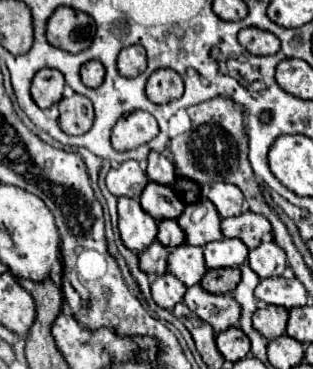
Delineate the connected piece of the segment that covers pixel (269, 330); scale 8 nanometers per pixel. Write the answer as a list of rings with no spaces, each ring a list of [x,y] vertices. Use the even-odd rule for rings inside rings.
[[[262,306],[252,316],[254,328],[268,340],[274,340],[286,332],[288,310],[284,306]]]

